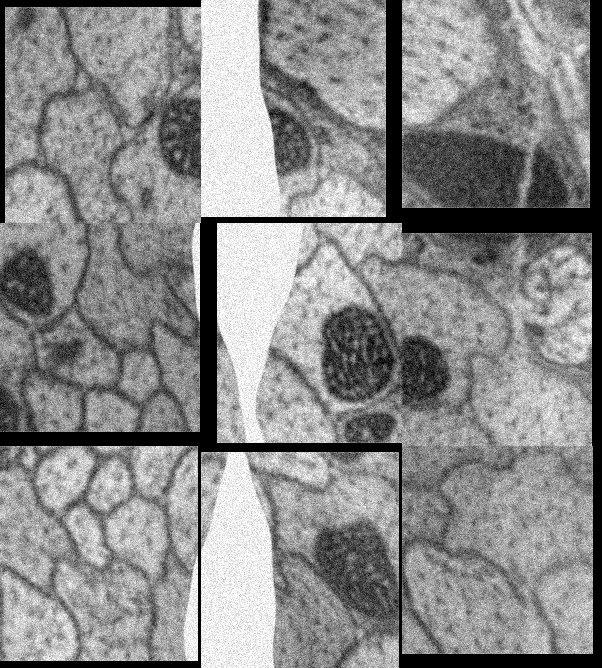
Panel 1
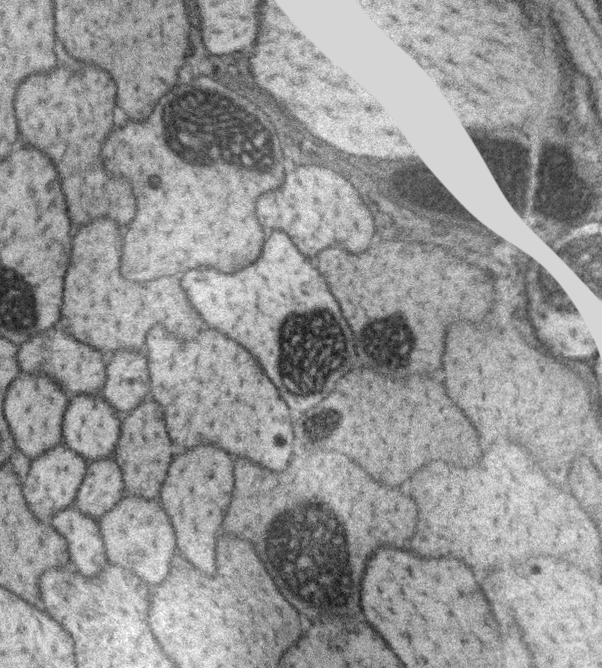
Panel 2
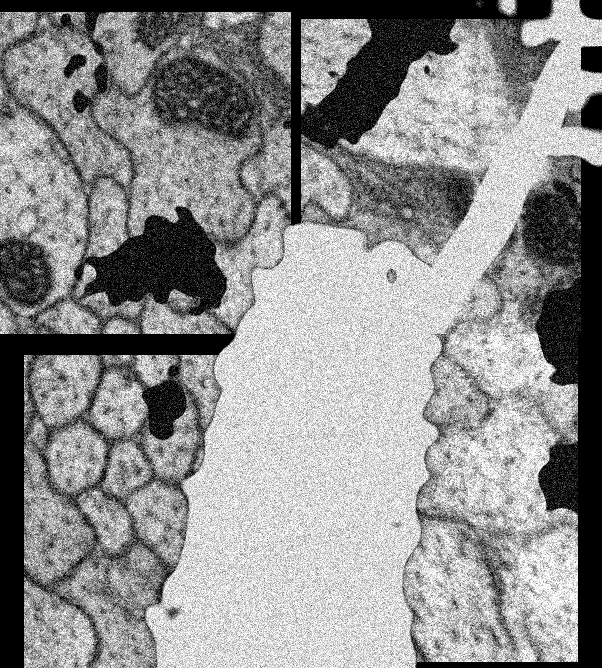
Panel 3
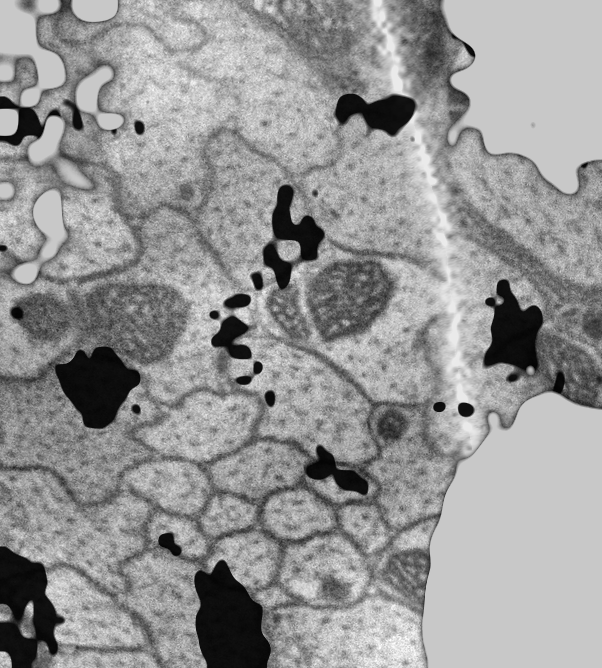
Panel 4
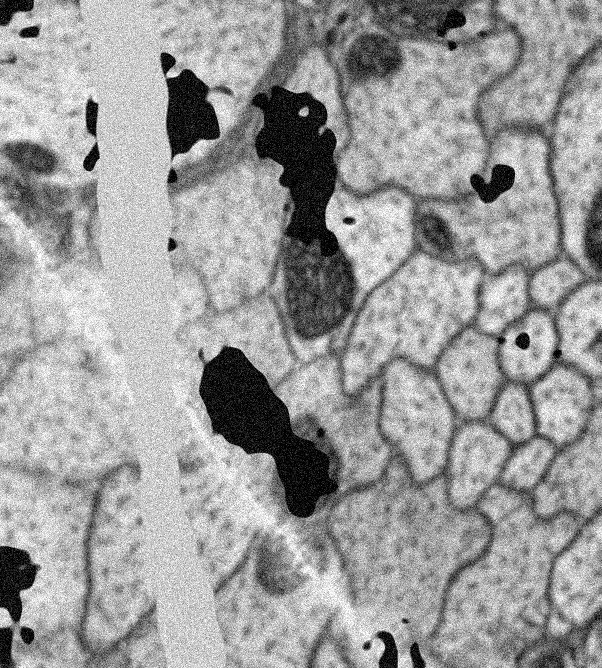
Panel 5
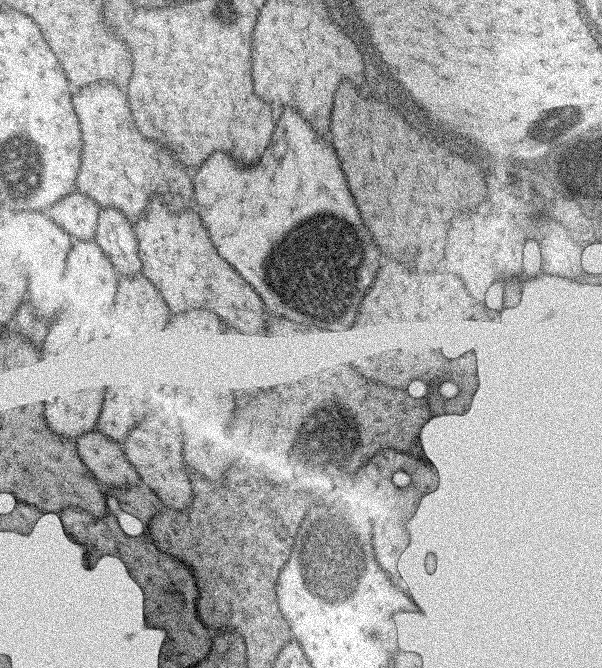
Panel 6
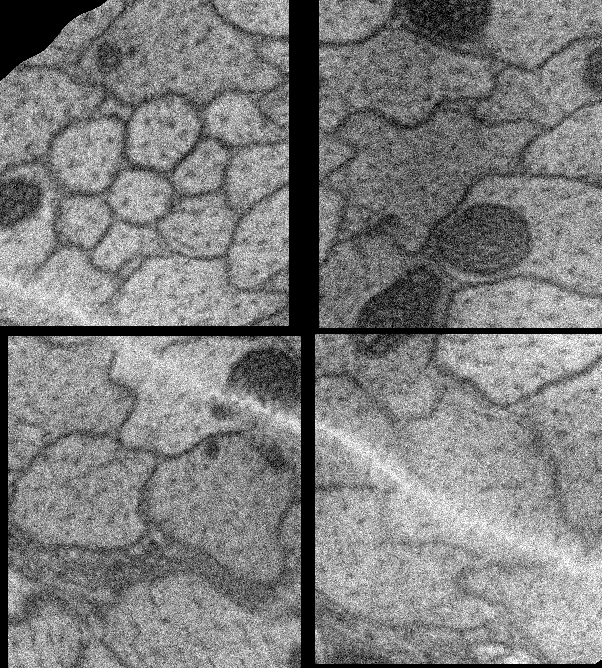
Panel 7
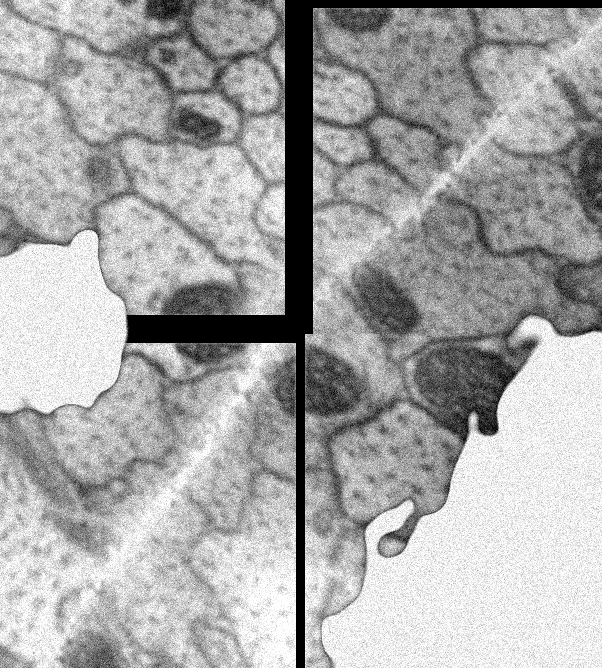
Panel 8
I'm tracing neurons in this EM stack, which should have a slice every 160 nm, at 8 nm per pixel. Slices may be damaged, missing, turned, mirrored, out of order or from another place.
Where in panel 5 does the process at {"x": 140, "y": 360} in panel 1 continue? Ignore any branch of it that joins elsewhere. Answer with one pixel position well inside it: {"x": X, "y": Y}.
{"x": 505, "y": 298}

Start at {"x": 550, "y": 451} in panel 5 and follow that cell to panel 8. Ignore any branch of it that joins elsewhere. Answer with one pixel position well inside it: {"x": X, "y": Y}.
{"x": 412, "y": 150}

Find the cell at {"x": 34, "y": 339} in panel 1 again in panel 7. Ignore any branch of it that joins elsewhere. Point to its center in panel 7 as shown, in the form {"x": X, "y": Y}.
{"x": 84, "y": 220}

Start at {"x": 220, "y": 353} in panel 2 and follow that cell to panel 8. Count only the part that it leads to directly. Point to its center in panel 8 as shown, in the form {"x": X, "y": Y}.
{"x": 217, "y": 191}

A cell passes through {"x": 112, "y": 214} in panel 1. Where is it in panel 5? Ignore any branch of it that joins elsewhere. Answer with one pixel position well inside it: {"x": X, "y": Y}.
{"x": 564, "y": 16}

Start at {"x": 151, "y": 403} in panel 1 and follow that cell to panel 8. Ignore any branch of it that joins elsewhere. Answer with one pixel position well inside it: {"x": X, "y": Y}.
{"x": 279, "y": 150}

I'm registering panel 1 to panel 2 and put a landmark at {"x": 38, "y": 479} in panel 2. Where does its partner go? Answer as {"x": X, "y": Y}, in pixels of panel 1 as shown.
{"x": 50, "y": 450}

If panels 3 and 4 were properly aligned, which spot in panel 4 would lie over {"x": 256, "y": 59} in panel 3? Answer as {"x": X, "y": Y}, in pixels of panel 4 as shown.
{"x": 577, "y": 317}

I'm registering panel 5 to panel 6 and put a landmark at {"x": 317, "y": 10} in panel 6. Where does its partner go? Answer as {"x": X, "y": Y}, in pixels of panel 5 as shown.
{"x": 294, "y": 41}

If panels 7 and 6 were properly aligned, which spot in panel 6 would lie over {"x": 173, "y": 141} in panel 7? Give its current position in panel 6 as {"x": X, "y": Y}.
{"x": 87, "y": 327}

